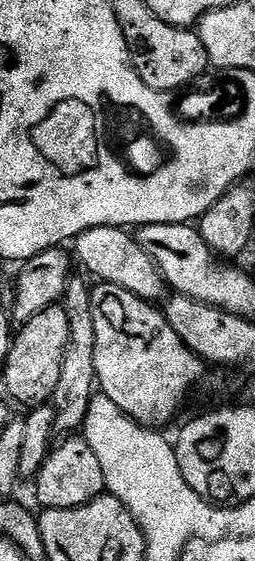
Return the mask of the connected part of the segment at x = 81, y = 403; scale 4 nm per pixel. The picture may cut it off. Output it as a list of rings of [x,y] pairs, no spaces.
[[[78,275],[71,276],[60,302],[61,309],[68,315],[70,342],[64,351],[64,363],[60,363],[60,383],[56,383],[52,398],[54,432],[58,435],[74,435],[85,426],[88,407],[96,392],[96,319],[90,291],[91,286],[85,285]]]

